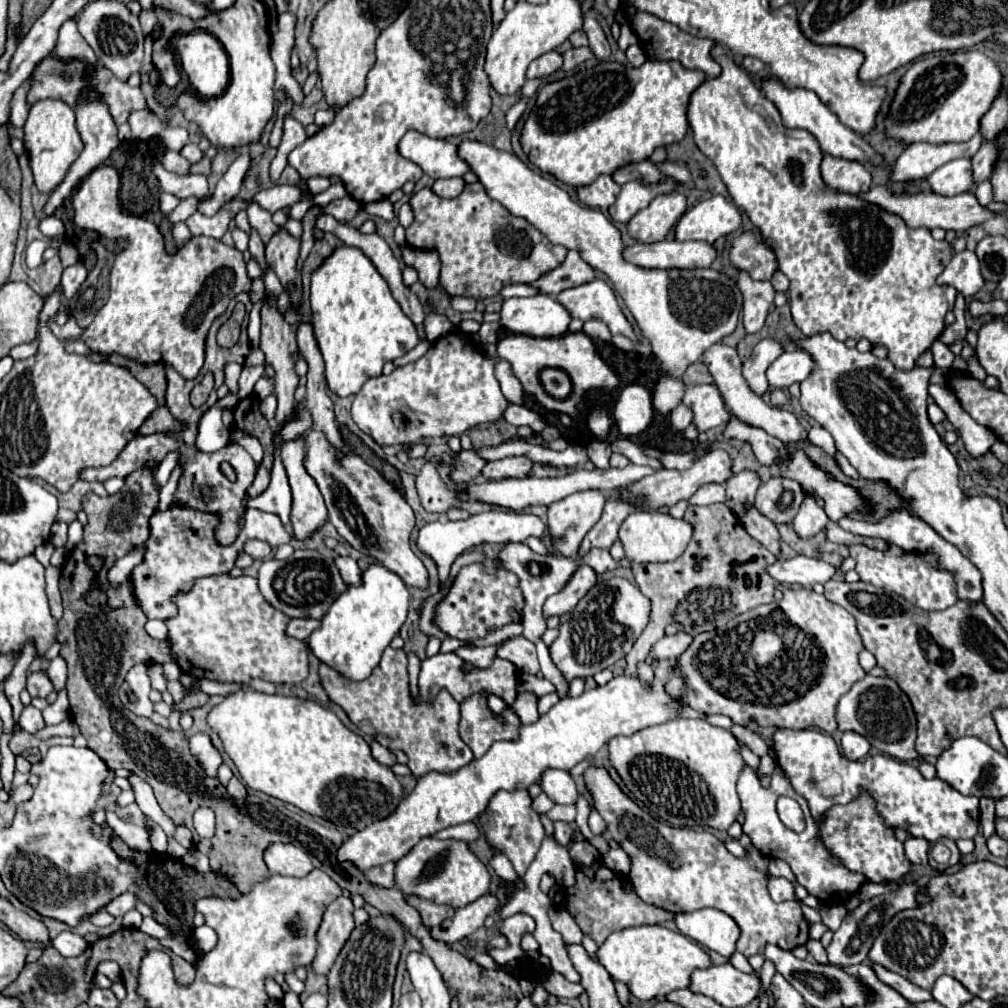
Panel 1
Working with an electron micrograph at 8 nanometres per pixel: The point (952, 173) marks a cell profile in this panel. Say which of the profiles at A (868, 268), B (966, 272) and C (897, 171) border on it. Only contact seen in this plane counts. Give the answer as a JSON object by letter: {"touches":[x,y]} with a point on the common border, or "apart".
{"A":"apart","B":"apart","C":{"touches":[946,162]}}

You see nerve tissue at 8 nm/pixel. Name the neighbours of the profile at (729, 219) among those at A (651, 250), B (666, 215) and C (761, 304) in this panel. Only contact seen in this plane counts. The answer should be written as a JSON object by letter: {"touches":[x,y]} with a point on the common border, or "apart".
{"A":{"touches":[693,240]},"B":{"touches":[681,216]},"C":"apart"}

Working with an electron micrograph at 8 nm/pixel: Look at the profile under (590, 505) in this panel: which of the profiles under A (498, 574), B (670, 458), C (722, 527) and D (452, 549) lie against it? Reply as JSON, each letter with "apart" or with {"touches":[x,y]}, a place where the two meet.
{"A":"apart","B":"apart","C":"apart","D":{"touches":[546,527]}}

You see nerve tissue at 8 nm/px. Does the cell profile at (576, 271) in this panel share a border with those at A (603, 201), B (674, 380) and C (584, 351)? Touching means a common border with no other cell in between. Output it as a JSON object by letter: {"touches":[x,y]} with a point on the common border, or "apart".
{"A":"apart","B":{"touches":[584,259]},"C":"apart"}

